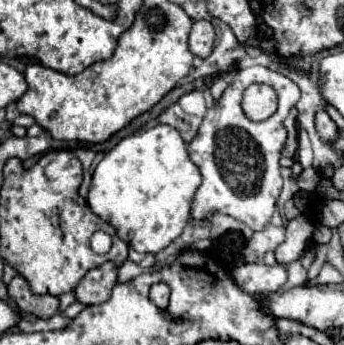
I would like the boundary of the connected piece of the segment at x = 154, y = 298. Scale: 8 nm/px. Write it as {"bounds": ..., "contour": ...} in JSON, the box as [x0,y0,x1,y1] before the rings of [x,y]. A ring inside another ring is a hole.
{"bounds":[149,283,169,307],"contour":[[[167,283],[154,284],[150,289],[149,298],[157,307],[167,307],[169,285]]]}

